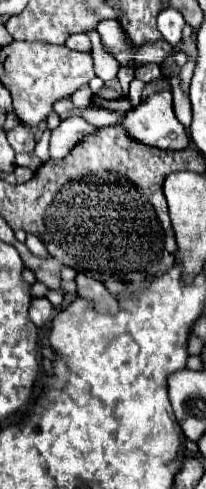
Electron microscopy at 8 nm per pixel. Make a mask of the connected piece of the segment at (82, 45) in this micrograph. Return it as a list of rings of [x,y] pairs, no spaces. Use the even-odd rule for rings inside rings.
[[[70,34],[64,46],[68,46],[70,50],[90,50],[90,40],[86,34]]]

